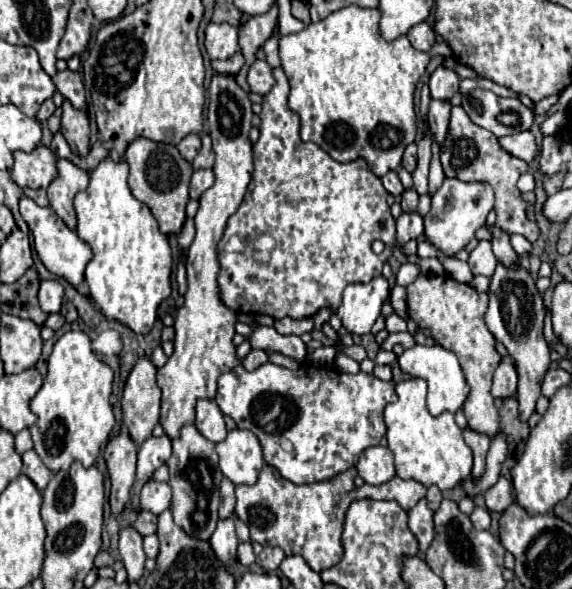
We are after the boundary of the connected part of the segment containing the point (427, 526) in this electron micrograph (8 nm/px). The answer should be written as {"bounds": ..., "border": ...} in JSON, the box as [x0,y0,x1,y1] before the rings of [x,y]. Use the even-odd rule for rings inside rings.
{"bounds":[410,498,434,552],"border":[[[422,498],[410,512],[410,530],[420,542],[420,552],[426,552],[434,538],[434,512],[428,508],[426,498]]]}

